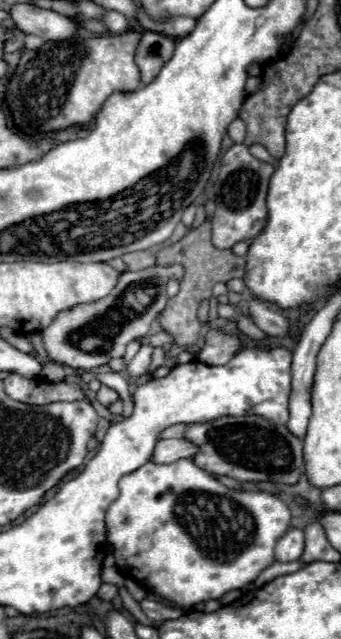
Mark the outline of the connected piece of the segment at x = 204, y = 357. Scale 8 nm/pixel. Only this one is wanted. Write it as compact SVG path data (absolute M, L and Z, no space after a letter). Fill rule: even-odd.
M208 331L206 343L198 353L198 361L206 365L224 365L240 349L238 337L226 335L222 331Z

